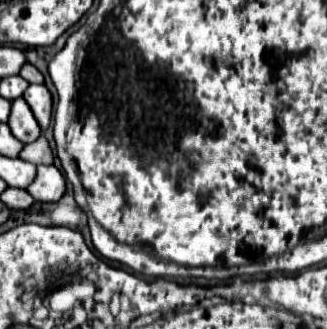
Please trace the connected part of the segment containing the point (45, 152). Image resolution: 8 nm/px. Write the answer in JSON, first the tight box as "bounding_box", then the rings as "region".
{"bounding_box":[20,136,52,164],"region":[[[40,136],[38,140],[26,144],[20,152],[20,158],[26,160],[26,162],[32,162],[32,164],[52,164],[52,150],[46,142],[44,136]]]}

